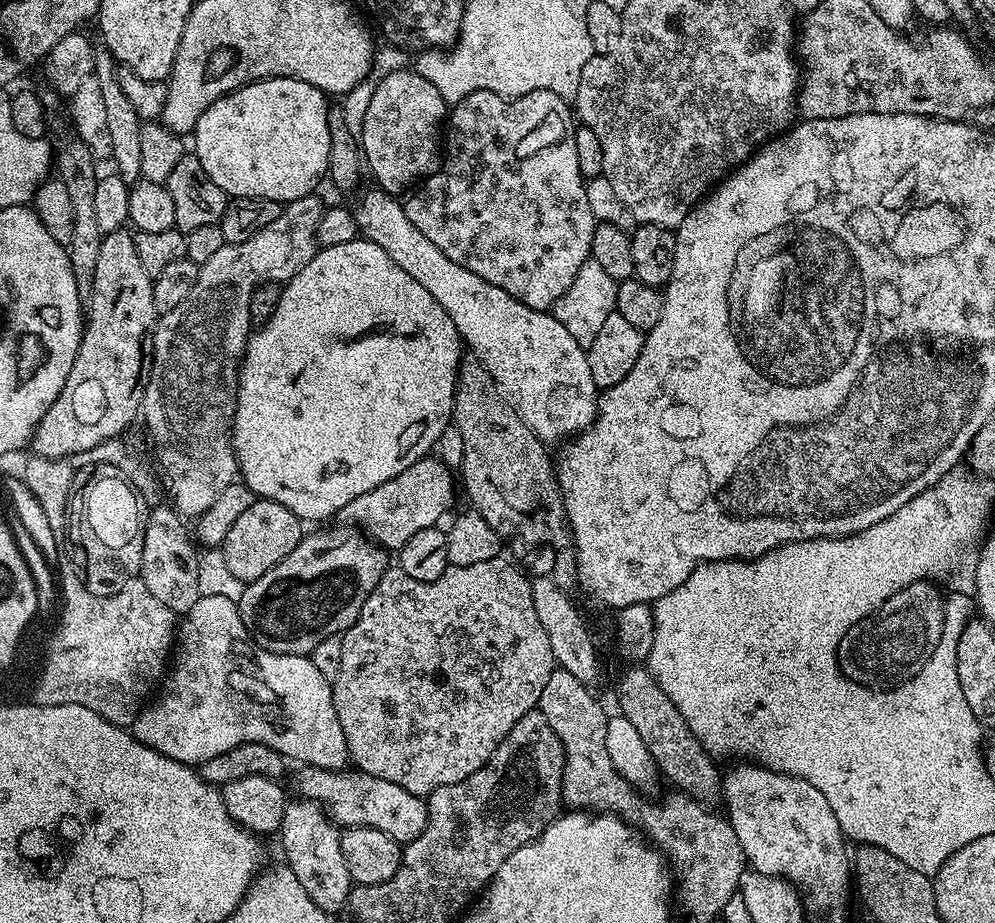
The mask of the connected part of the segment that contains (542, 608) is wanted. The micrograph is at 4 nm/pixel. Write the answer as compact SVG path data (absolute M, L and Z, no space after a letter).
M540 546L535 549L536 552L532 556L532 572L530 583L532 585L532 597L534 598L534 611L538 614L538 622L542 622L542 630L546 630L546 638L550 638L550 650L554 654L557 665L566 670L570 670L570 674L574 674L574 678L578 678L582 683L589 686L595 685L595 680L600 676L600 664L596 658L596 644L592 641L592 632L588 629L586 621L580 617L578 609L572 605L572 600L567 596L565 589L557 585L555 575L556 571L556 555L551 548Z

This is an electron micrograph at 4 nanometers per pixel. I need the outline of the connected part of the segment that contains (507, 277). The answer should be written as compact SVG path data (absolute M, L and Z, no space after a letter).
M474 90L474 94L466 94L462 102L451 105L450 115L446 120L448 157L445 158L444 165L440 169L437 167L420 184L425 183L409 200L403 201L410 222L414 222L414 226L418 226L418 230L422 230L422 234L426 234L426 238L430 238L430 242L434 242L434 246L438 246L438 250L446 254L446 258L454 258L458 266L466 266L466 270L474 270L478 278L486 278L486 282L494 282L494 286L502 286L506 294L518 298L526 306L541 310L551 309L552 305L558 302L558 298L562 298L562 294L570 290L570 285L573 284L578 270L582 270L582 266L591 257L592 239L598 223L587 201L586 178L578 170L578 149L574 146L574 134L577 127L578 124L574 119L574 112L569 101L558 98L558 94L550 90L534 90L530 94L511 98L499 96L490 90Z

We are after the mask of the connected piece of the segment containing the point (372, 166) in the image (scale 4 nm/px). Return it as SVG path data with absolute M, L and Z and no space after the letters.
M415 69L392 71L377 81L359 136L367 171L369 168L376 176L377 187L384 192L401 194L416 178L429 173L447 114L448 105L442 94Z

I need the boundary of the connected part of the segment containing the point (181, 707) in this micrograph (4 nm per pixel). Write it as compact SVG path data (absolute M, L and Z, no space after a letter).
M201 595L198 598L198 602L194 602L194 606L190 606L190 610L183 613L182 623L178 628L178 643L174 648L174 659L171 661L170 671L167 673L159 692L155 699L138 714L138 718L130 726L130 731L138 742L158 750L158 754L166 754L166 758L174 758L178 762L189 766L199 766L206 763L210 758L218 758L218 754L226 754L230 750L234 750L234 746L265 744L274 750L278 750L280 755L289 761L297 760L297 765L300 766L340 770L345 767L344 763L346 765L349 763L350 757L346 746L346 734L342 734L342 725L339 724L338 714L334 710L332 680L324 676L322 670L318 670L318 666L314 666L314 662L308 656L274 654L270 650L256 645L242 622L237 601L230 598L210 598L209 596Z

